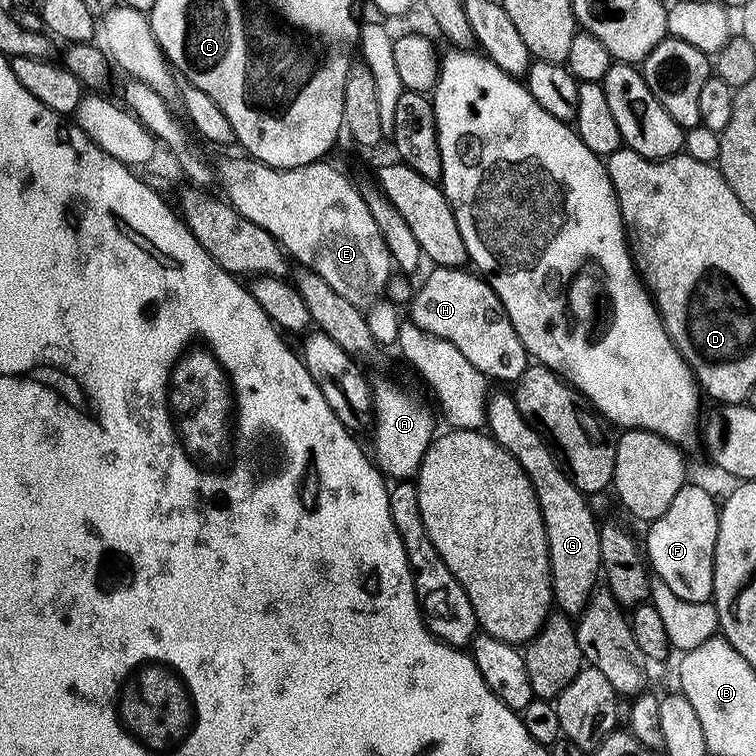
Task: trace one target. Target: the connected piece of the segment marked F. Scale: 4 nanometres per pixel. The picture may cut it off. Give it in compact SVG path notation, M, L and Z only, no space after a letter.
M686 482L678 494L674 494L674 502L666 510L666 514L647 525L648 537L643 537L642 544L651 571L678 598L686 598L686 602L709 602L714 590L714 554L716 539L720 529L720 508L718 500L711 496L700 484Z

